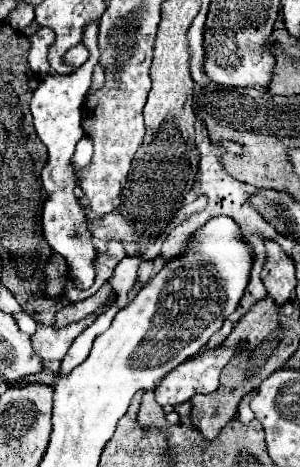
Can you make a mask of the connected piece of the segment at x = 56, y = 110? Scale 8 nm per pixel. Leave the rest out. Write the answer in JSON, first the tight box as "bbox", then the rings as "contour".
{"bbox":[29,22,99,288],"contour":[[[99,22],[85,24],[83,28],[83,44],[87,44],[89,60],[79,68],[79,72],[73,72],[71,75],[48,74],[43,76],[29,104],[37,136],[49,150],[47,168],[43,168],[41,172],[43,188],[47,192],[47,198],[43,202],[43,214],[41,214],[43,238],[55,252],[59,252],[67,260],[67,266],[71,268],[71,276],[75,278],[77,288],[89,288],[95,278],[95,270],[91,264],[91,260],[95,258],[95,246],[91,242],[91,232],[85,226],[87,214],[79,198],[75,198],[73,194],[77,186],[77,176],[75,176],[77,172],[71,168],[71,156],[75,152],[75,144],[83,138],[81,108],[83,108],[85,94],[91,86],[93,68],[99,60],[97,28],[99,28]]]}

